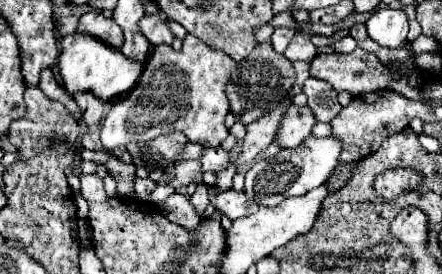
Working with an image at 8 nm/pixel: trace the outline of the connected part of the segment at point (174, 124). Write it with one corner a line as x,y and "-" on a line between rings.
193,35
183,39
179,51
173,51
171,45
159,45
149,57
151,61
147,61
143,69
143,81
139,81
123,101
111,105
101,125
103,147
113,149
129,141
151,141
171,131
181,131
189,143
217,147
229,133
223,125
229,113
225,85
237,63
227,57
227,53
209,49

